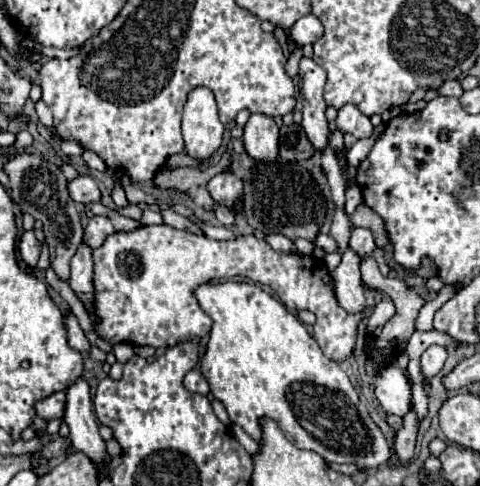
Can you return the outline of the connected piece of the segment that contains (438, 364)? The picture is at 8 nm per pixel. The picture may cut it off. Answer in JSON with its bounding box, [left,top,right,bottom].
[420,346,446,384]

